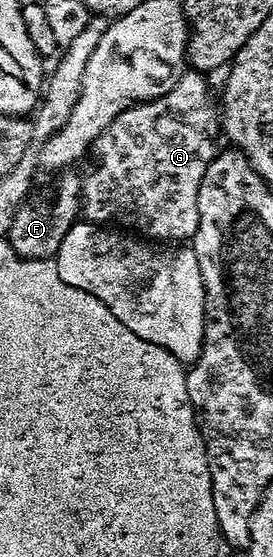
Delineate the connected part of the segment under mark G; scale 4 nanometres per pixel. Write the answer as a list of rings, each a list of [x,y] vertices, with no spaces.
[[[188,70],[172,85],[171,92],[156,100],[146,100],[127,108],[102,134],[94,145],[96,165],[82,180],[80,203],[85,221],[101,226],[119,226],[156,242],[188,242],[198,230],[198,190],[206,166],[216,157],[216,135],[222,132],[218,108],[212,105],[208,84],[203,75]]]

